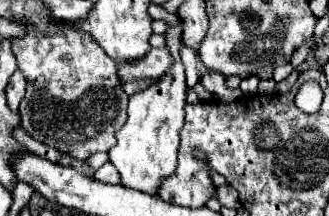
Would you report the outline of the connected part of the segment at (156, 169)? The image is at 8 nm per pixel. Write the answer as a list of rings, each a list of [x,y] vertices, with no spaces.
[[[182,22],[166,28],[166,48],[170,50],[174,64],[172,68],[152,86],[132,94],[128,98],[128,118],[118,130],[118,144],[110,150],[110,162],[118,168],[122,184],[132,190],[156,194],[160,180],[174,172],[178,152],[178,132],[184,126],[184,104],[186,104],[186,76],[180,58],[182,48]]]

